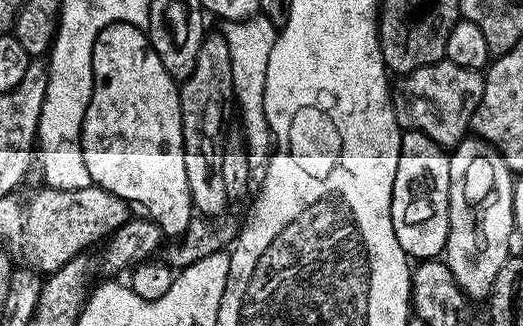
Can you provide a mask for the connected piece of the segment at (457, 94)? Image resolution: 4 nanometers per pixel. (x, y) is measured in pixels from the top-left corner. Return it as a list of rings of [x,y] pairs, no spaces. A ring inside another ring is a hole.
[[[434,62],[425,68],[417,68],[412,74],[402,75],[399,83],[391,86],[391,103],[395,109],[395,118],[404,131],[416,130],[425,136],[429,136],[444,148],[454,148],[468,137],[471,130],[471,121],[475,115],[475,109],[483,98],[484,75],[478,70],[461,68],[457,64],[448,62]]]

